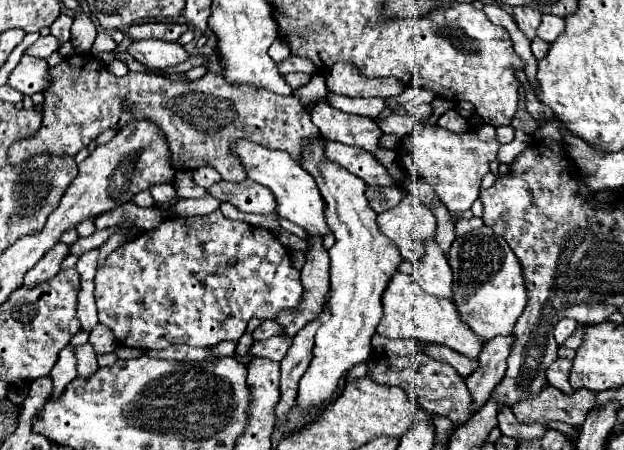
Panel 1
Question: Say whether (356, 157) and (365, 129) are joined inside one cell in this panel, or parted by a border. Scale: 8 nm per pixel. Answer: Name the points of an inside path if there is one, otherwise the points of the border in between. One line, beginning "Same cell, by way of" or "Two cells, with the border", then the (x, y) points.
Two cells, with the border (327, 141), (357, 146), (372, 152), (397, 180), (398, 184)

